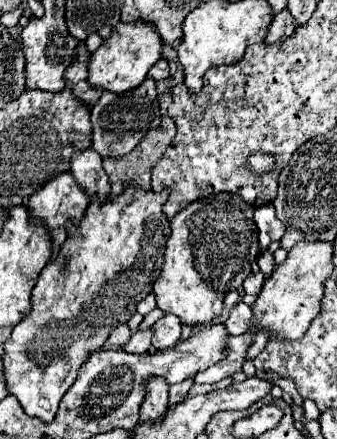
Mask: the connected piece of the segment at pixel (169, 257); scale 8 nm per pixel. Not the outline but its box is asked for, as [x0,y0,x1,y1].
[153,193,259,325]

